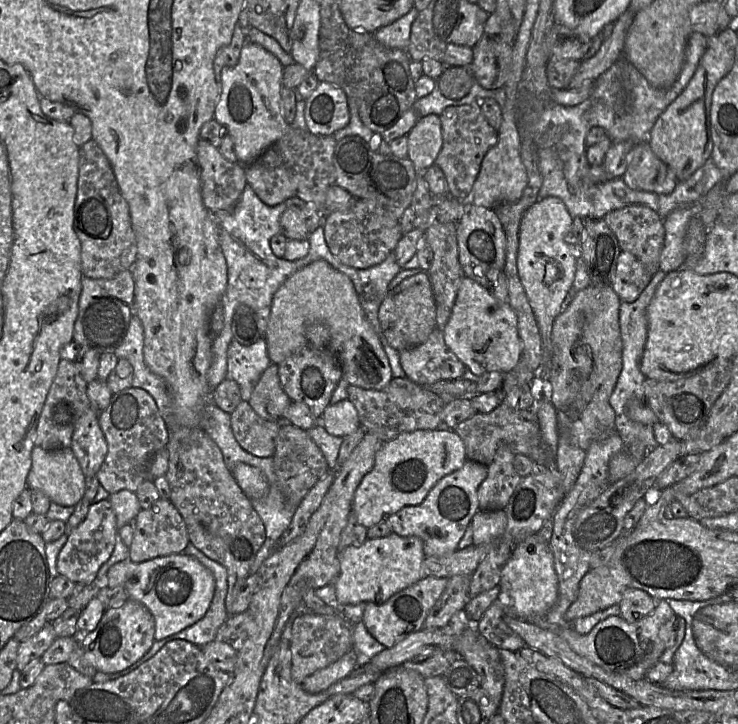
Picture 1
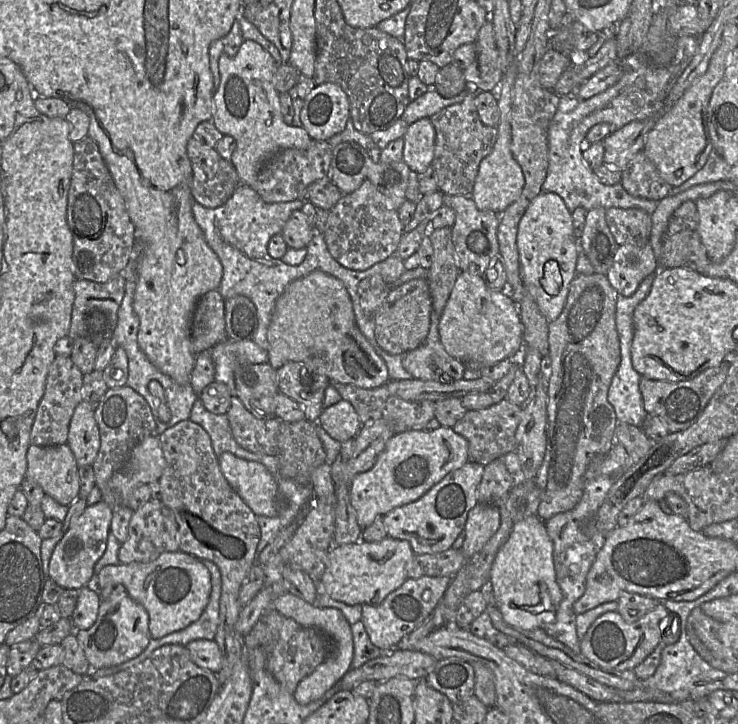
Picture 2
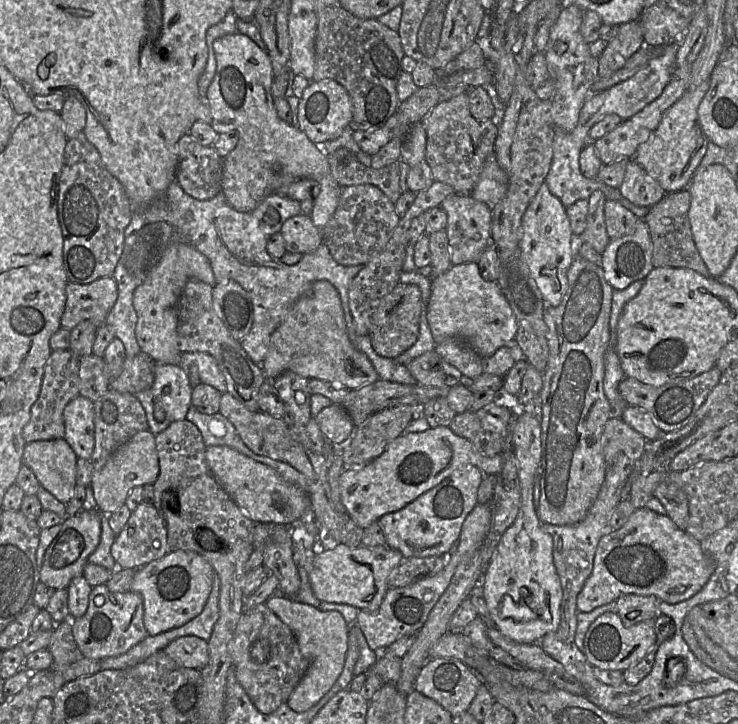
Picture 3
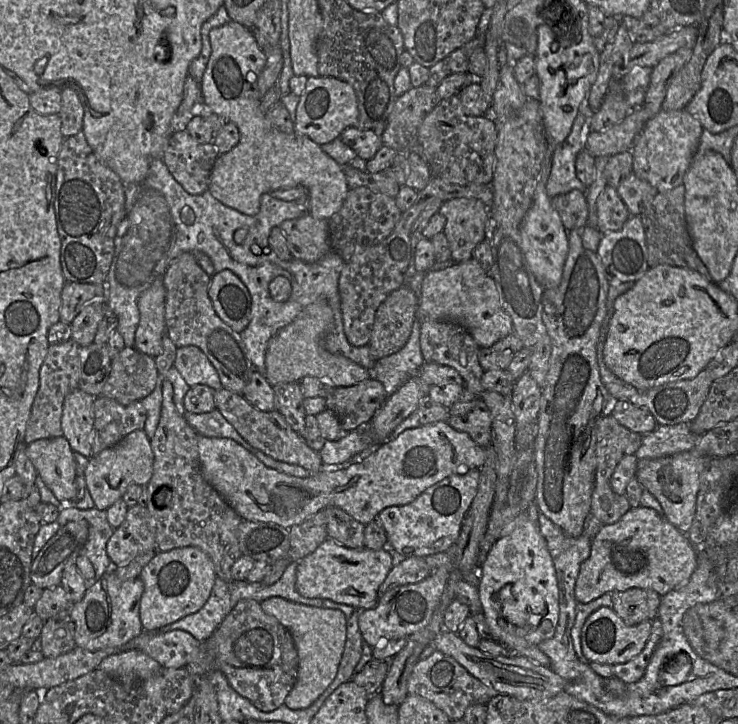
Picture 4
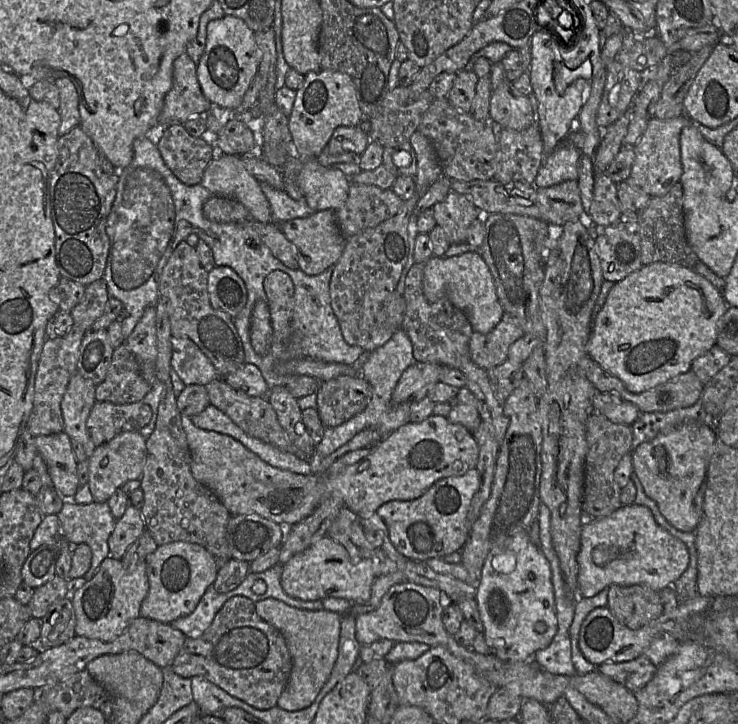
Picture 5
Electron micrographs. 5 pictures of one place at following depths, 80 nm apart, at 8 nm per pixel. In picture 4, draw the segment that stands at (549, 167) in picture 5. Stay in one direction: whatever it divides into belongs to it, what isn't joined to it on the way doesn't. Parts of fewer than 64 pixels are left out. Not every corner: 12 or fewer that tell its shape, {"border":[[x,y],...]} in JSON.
{"border":[[579,113],[569,136],[554,152],[546,185],[550,198],[588,188],[576,159],[590,131]]}

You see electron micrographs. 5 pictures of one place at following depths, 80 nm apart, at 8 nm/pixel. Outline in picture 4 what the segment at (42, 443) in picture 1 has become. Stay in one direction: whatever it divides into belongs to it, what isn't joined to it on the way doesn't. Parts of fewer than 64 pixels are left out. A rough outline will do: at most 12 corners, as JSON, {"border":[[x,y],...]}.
{"border":[[50,344],[25,443],[63,436],[66,396],[78,388],[80,346]]}

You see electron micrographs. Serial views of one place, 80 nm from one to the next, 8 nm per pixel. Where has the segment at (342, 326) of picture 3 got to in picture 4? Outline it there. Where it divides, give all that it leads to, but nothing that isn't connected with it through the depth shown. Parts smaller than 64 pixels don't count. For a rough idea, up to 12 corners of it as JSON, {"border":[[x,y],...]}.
{"border":[[327,301],[308,305],[270,339],[271,386],[305,377],[336,387],[370,379],[368,369],[323,347]]}

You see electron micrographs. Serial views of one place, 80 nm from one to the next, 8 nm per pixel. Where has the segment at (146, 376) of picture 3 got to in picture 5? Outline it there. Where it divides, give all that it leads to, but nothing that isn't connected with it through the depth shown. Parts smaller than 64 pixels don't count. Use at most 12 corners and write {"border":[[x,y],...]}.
{"border":[[113,350],[95,399],[117,405],[141,402],[152,387],[135,355]]}

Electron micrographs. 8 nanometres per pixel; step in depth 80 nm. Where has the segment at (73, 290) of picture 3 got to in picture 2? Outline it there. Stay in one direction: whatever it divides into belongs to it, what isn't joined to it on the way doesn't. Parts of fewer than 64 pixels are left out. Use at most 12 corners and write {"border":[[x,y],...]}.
{"border":[[120,274],[75,279],[67,336],[111,341],[125,294]]}

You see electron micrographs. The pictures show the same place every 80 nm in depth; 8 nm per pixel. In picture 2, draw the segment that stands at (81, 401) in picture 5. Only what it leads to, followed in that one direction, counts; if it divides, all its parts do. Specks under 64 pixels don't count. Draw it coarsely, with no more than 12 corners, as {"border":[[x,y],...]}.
{"border":[[95,409],[73,412],[66,443],[78,467],[93,465],[100,448]]}

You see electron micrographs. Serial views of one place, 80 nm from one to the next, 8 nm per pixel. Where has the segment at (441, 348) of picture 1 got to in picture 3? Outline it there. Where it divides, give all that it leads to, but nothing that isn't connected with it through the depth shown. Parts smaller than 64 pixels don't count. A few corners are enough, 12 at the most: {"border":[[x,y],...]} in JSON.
{"border":[[434,350],[406,367],[426,387],[452,387],[462,376]]}

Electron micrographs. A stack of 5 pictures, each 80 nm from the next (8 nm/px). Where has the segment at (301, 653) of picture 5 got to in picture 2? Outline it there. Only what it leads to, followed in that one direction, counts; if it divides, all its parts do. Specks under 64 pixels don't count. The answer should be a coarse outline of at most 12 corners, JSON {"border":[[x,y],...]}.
{"border":[[289,592],[272,606],[332,643],[325,660],[300,681],[299,704],[320,699],[350,669],[351,625],[339,609]]}

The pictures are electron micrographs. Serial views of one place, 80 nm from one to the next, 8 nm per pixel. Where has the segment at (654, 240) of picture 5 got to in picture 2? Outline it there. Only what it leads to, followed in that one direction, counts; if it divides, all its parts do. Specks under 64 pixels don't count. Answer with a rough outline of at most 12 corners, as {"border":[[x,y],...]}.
{"border":[[694,201],[673,213],[663,235],[660,268],[704,274],[710,262]]}

